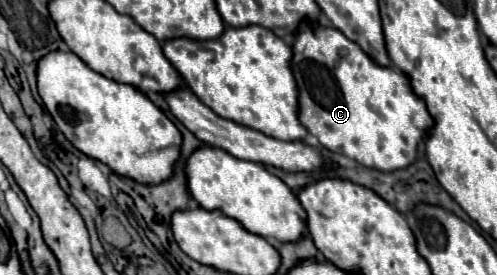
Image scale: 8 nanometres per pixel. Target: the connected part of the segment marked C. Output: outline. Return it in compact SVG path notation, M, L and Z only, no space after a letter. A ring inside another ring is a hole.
M302 23L296 33L294 43L292 71L300 91L300 123L332 153L346 155L358 163L378 169L378 171L396 171L412 165L418 155L418 143L426 139L432 129L432 117L424 109L424 101L412 93L408 79L392 69L376 65L354 41L346 39L334 27L308 27Z

